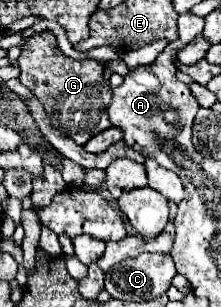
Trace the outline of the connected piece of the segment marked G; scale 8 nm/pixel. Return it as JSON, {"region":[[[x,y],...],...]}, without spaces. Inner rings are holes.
{"region":[[[45,30],[33,34],[19,56],[19,80],[45,106],[51,124],[59,132],[71,136],[79,146],[83,146],[91,136],[111,126],[109,116],[105,112],[111,100],[111,88],[103,80],[101,62],[67,58],[59,50],[55,52],[55,46],[57,38],[53,36],[53,32]]]}

